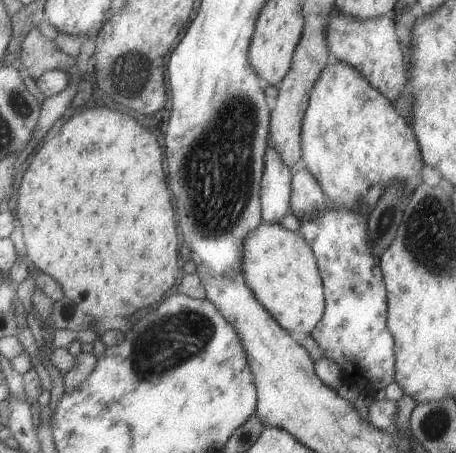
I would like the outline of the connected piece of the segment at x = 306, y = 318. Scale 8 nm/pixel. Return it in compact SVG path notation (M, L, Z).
M261 223L245 235L242 275L255 300L289 333L310 334L324 313L324 290L316 260L307 243L296 232L277 224Z

